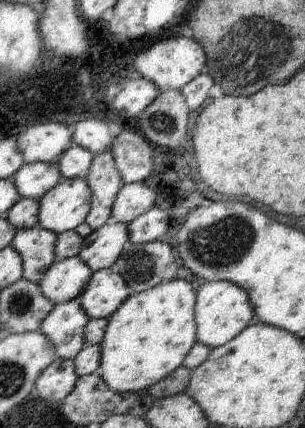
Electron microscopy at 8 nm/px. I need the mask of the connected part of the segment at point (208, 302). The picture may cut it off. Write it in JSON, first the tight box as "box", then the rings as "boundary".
{"box":[195,281,257,348],"boundary":[[[209,281],[197,293],[195,318],[197,321],[197,342],[207,347],[217,348],[234,339],[250,324],[257,322],[255,309],[249,295],[241,287],[229,281]]]}

